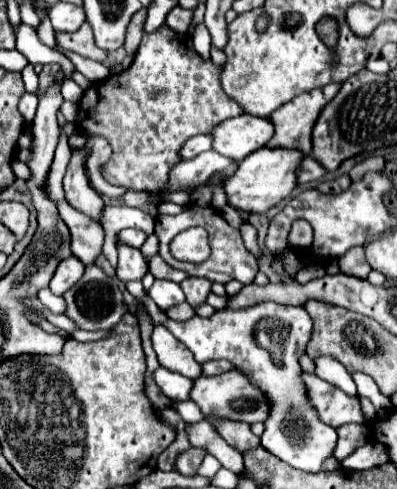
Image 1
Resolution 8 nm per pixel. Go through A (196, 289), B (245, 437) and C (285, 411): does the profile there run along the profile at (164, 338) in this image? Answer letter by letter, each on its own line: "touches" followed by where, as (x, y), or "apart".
A: apart
B: apart
C: touches (179, 341)

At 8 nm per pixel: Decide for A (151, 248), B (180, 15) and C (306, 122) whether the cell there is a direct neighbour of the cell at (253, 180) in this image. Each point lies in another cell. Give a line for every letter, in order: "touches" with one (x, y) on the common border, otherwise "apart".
A: apart
B: apart
C: touches (285, 148)

